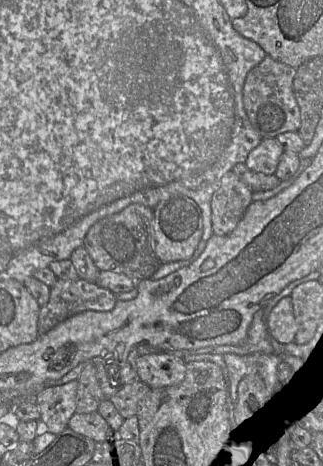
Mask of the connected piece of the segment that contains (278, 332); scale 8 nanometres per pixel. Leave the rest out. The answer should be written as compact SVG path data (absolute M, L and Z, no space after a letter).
M290 296L279 301L268 316L270 335L279 343L288 344L295 340L298 325Z

